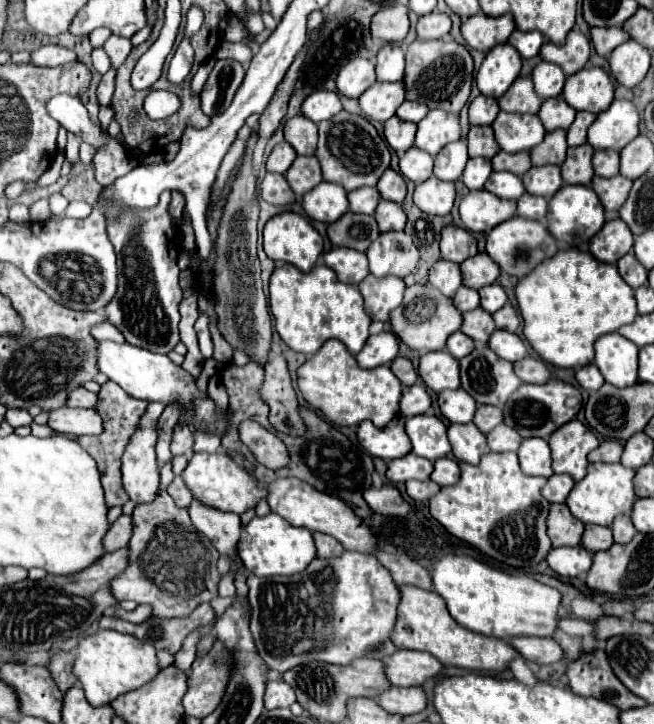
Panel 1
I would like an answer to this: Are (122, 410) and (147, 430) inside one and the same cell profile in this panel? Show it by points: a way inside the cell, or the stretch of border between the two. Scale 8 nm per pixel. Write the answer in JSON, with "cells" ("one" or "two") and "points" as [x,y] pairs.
{"cells":"two","points":[[130,499],[122,483],[121,458],[127,444],[130,442],[131,436],[133,436],[137,429],[139,420],[145,415],[148,403]]}

